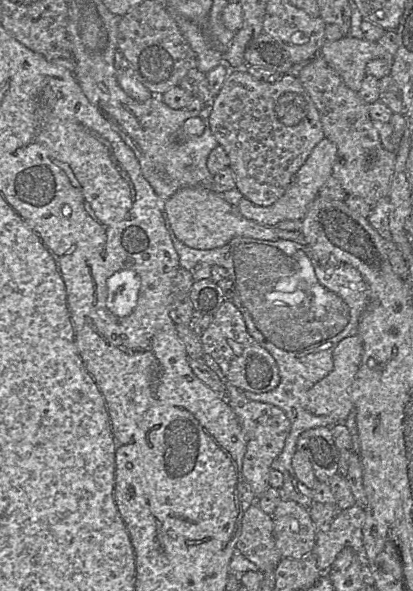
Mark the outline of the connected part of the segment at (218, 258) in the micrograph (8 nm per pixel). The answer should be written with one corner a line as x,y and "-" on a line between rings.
166,218
166,228
179,255
180,267
188,270
195,282
210,278
212,266
224,267
228,271
228,279
233,282
234,296
231,302
241,312
248,333
273,356
278,365
280,383
276,388
260,394
249,391
243,391
243,394
250,400
277,406
284,411
289,419
290,432
282,452
272,462
271,469
283,474
284,482
281,488
283,498
293,500
302,507
310,509
314,503
313,489
309,489
297,479
292,467
292,458
297,451
296,443
304,431
317,427
331,428
338,422
329,416
311,414
306,409
307,392
333,369
332,353
337,344
346,337
358,334
359,321
368,303
368,286
360,272
349,264
330,260
328,265
332,266
322,266
311,259
301,231
284,231
275,227
279,237
275,241
235,237
222,247
199,250
182,243
176,237

